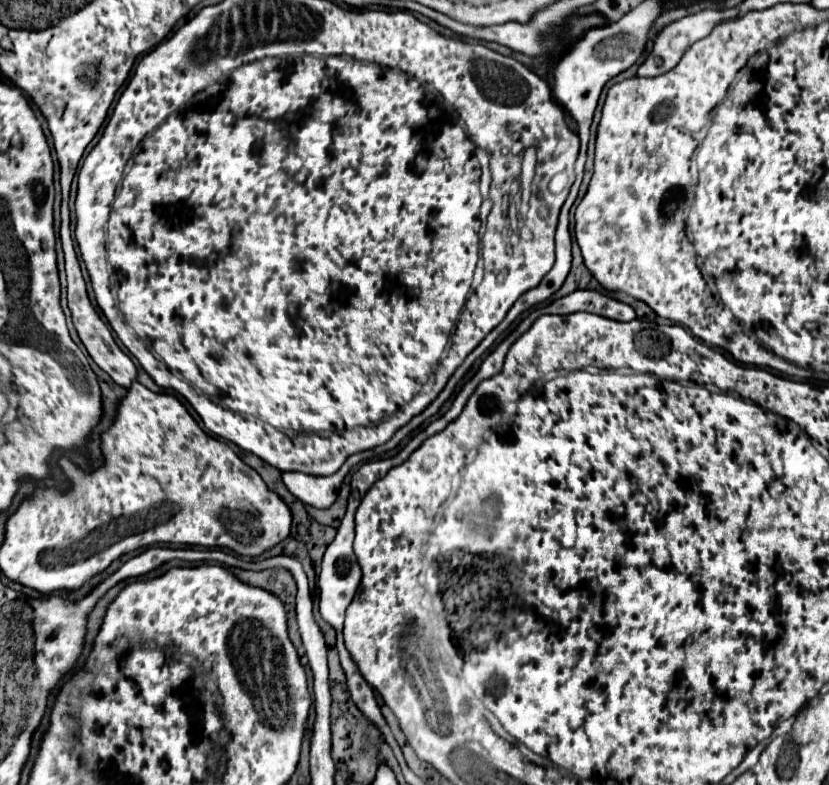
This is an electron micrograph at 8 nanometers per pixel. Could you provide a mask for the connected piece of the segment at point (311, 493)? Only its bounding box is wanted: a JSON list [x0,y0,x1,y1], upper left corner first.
[282,451,368,509]

